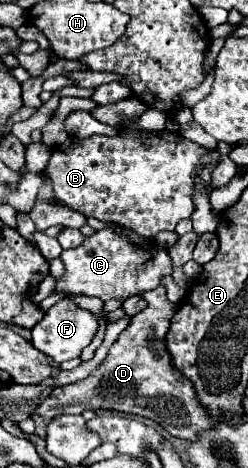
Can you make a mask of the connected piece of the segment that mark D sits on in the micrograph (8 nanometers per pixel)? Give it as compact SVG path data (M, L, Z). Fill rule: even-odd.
M163 285L151 293L143 293L143 299L147 301L147 307L131 317L131 323L111 345L105 361L95 369L95 373L83 381L55 387L51 395L37 407L37 413L41 417L53 419L61 413L81 415L87 409L119 411L153 419L165 431L169 431L169 435L185 441L191 441L195 433L215 425L213 421L207 421L207 413L199 409L199 401L195 401L191 383L183 381L183 377L171 369L171 357L167 357L167 349L163 345L163 335L167 333L177 305L167 299Z

